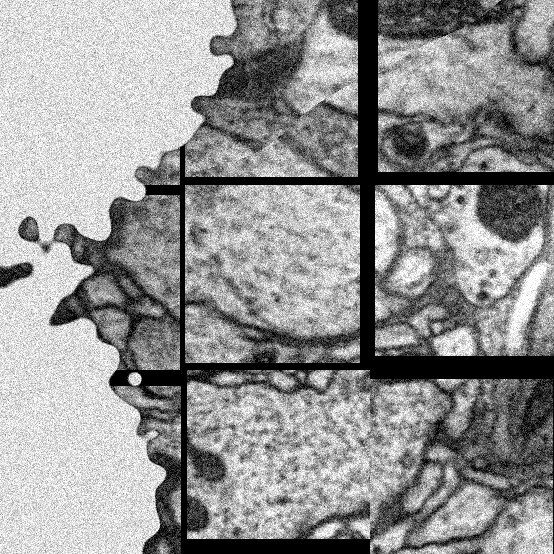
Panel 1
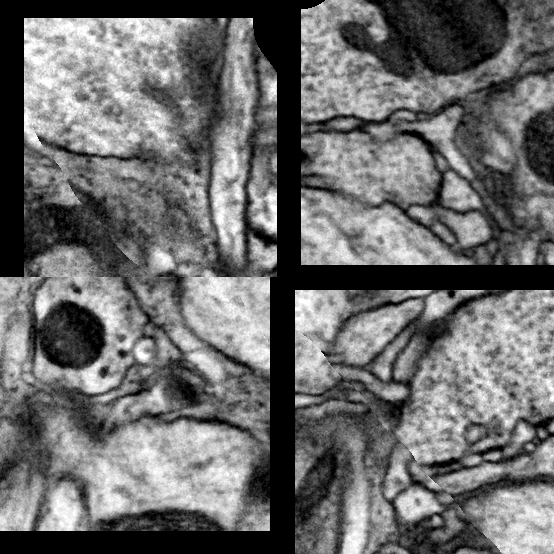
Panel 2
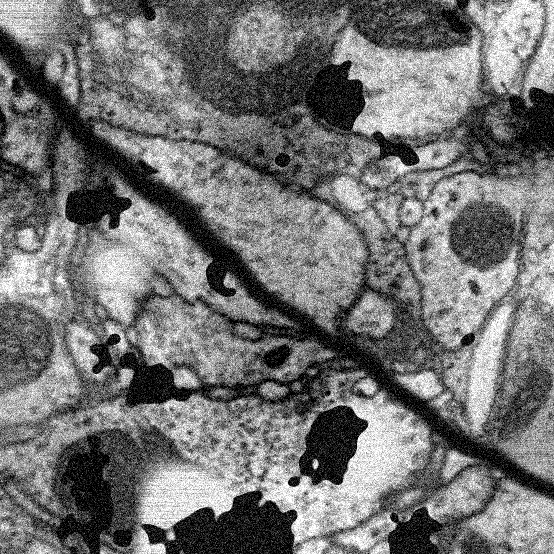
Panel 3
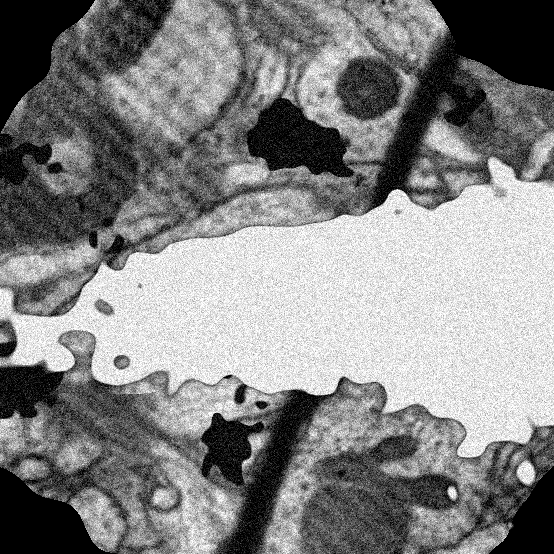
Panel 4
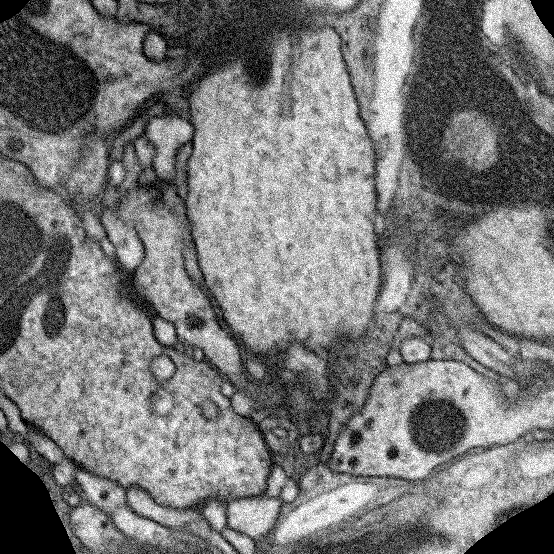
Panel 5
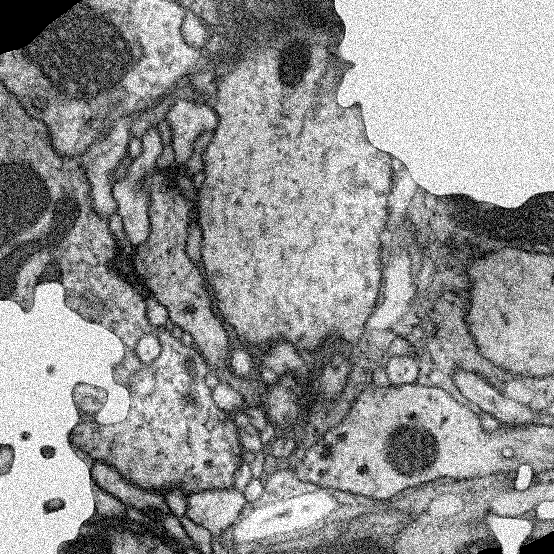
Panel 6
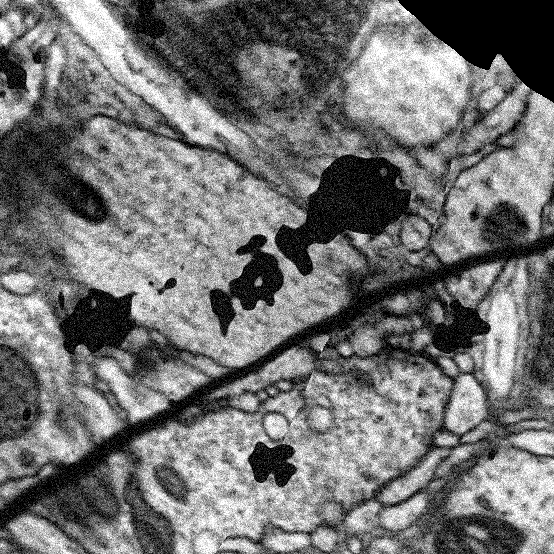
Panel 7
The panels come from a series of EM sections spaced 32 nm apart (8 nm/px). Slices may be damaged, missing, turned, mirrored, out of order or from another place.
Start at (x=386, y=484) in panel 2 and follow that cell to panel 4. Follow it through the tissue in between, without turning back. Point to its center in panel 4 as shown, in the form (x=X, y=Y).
(x=418, y=180)

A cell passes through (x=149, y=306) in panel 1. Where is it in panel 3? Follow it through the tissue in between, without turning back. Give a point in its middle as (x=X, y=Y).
(x=158, y=286)

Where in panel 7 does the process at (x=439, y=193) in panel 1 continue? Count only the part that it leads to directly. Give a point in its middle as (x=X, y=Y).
(x=416, y=235)

